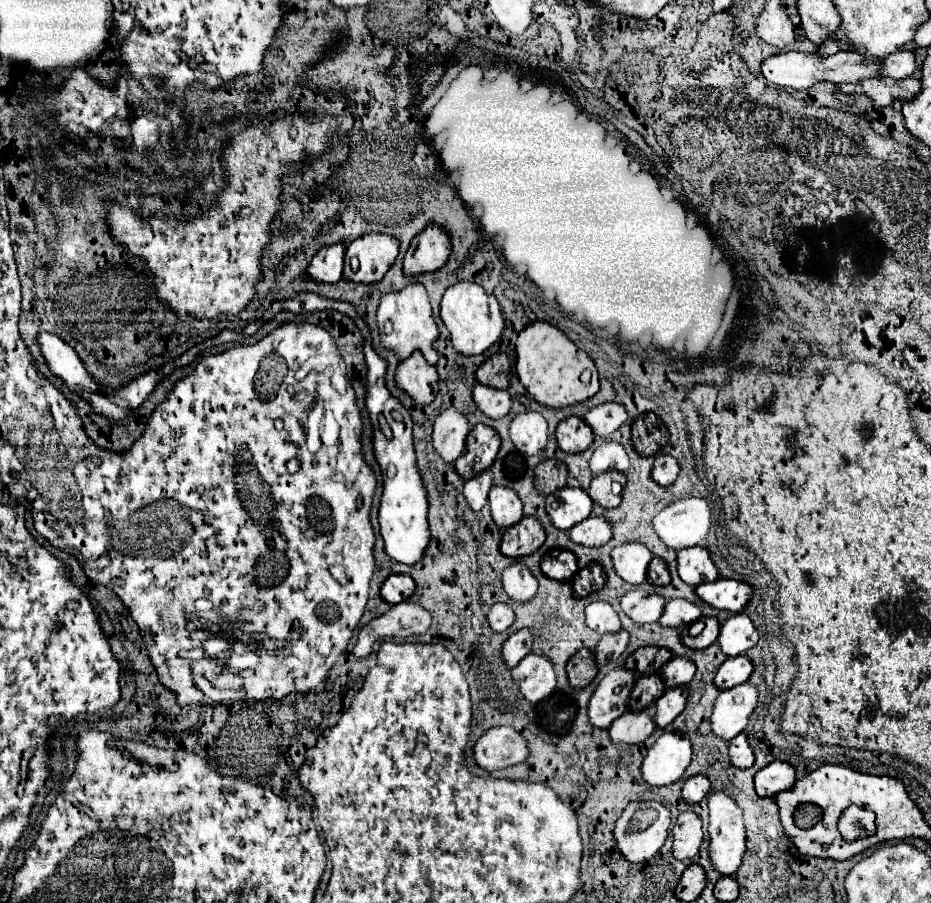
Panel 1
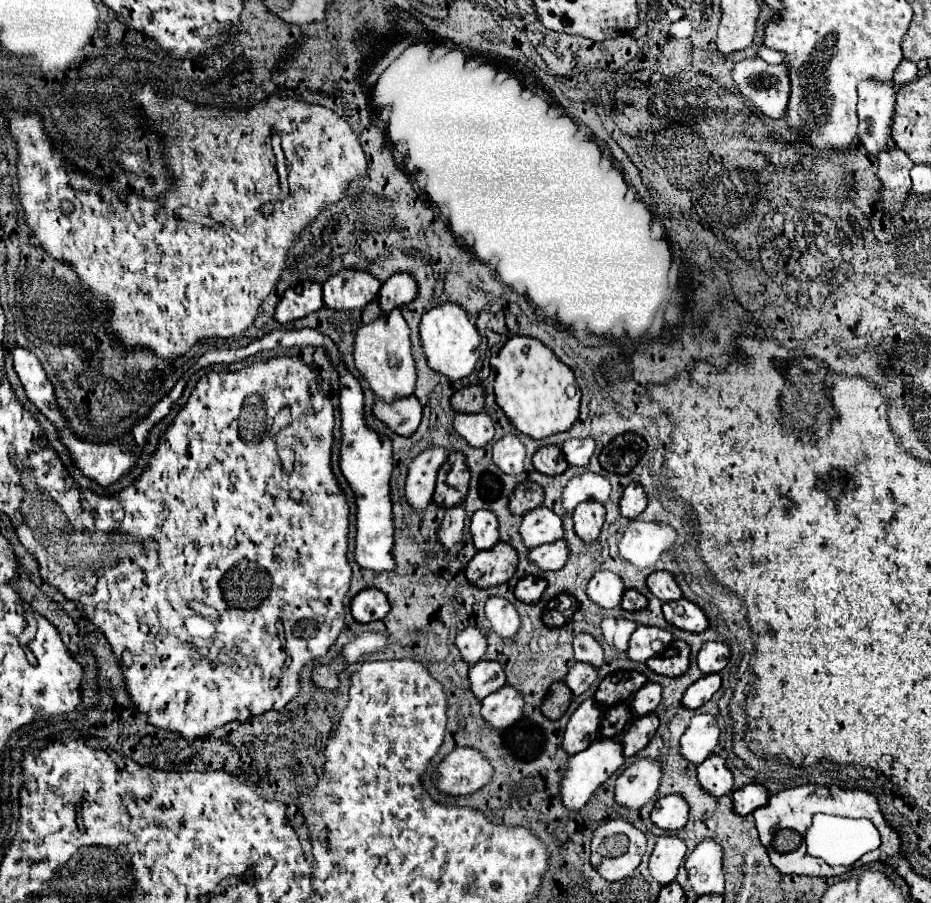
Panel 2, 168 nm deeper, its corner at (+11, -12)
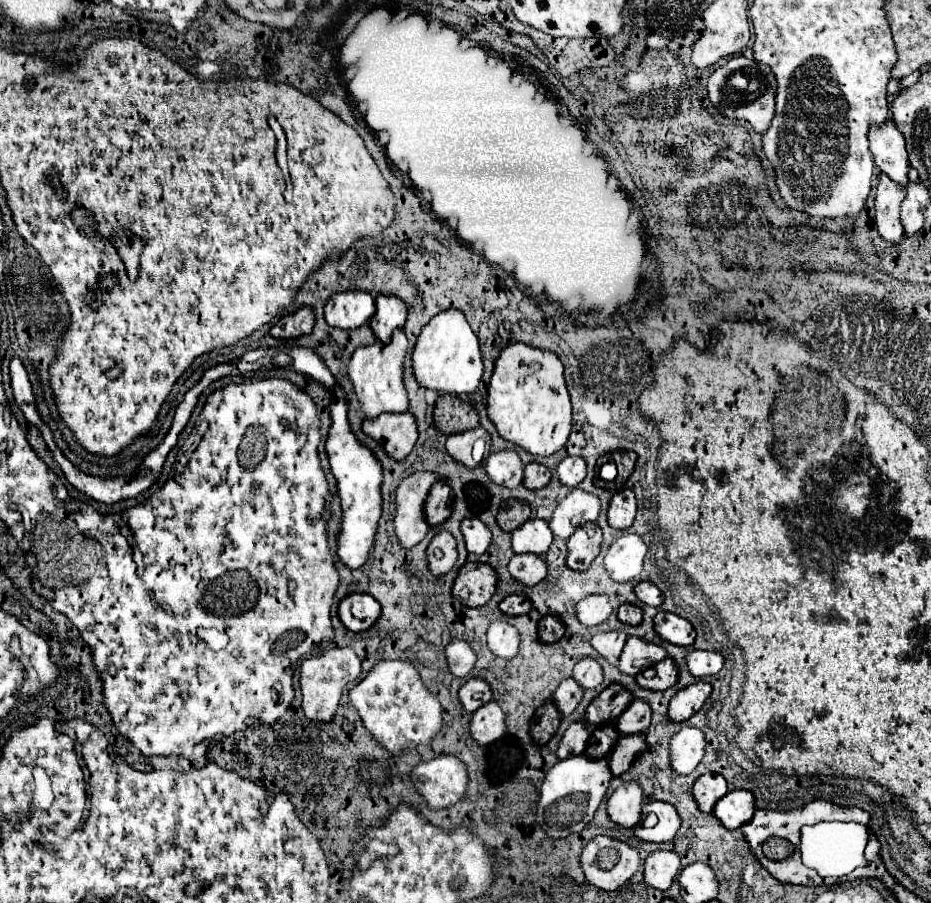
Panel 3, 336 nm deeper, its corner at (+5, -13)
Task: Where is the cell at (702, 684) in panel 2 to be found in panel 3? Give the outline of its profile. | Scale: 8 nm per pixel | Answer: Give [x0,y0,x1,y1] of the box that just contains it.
[668,681,712,723]

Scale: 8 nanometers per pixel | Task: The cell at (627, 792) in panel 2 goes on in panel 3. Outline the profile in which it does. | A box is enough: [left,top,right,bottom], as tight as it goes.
[608,781,644,827]

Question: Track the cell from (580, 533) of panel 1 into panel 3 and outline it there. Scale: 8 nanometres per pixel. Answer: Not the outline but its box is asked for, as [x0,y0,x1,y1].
[508,553,548,585]

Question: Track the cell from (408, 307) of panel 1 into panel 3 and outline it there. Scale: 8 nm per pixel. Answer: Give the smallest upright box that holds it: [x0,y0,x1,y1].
[348,329,408,417]

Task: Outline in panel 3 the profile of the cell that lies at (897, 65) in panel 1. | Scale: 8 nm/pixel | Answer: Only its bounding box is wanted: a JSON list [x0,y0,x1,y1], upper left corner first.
[868,119,908,185]

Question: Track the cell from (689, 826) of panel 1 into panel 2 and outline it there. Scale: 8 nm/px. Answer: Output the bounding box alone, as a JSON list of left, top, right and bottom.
[650,836,686,884]

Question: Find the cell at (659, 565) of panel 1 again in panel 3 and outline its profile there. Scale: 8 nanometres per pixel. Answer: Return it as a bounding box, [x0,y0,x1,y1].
[618,603,642,625]

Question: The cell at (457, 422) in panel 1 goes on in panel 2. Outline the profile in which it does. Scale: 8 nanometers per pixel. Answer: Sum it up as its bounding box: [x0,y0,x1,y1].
[404,448,446,512]

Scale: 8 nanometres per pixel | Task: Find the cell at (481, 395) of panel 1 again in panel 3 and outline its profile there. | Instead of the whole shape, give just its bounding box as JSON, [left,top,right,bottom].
[446,427,492,467]

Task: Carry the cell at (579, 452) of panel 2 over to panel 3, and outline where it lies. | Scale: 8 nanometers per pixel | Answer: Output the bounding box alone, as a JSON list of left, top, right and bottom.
[556,457,586,487]

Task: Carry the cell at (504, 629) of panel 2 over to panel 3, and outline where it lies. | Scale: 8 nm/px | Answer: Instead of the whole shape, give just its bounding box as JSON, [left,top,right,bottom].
[488,617,520,659]

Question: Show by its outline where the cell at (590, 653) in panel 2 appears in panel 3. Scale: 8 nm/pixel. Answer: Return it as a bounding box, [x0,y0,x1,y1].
[572,657,602,689]

